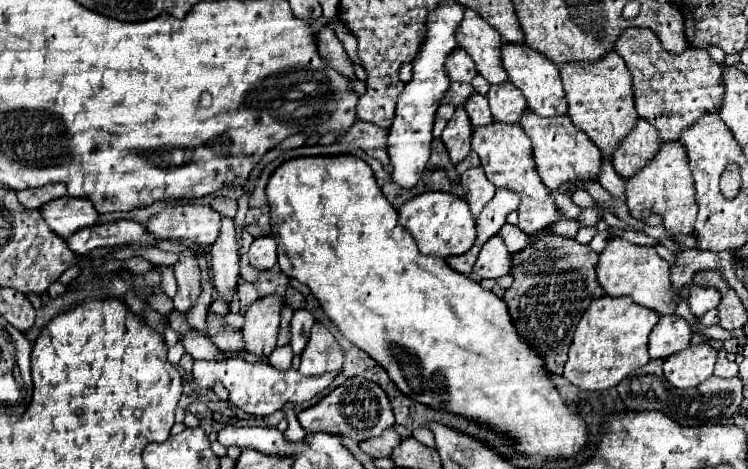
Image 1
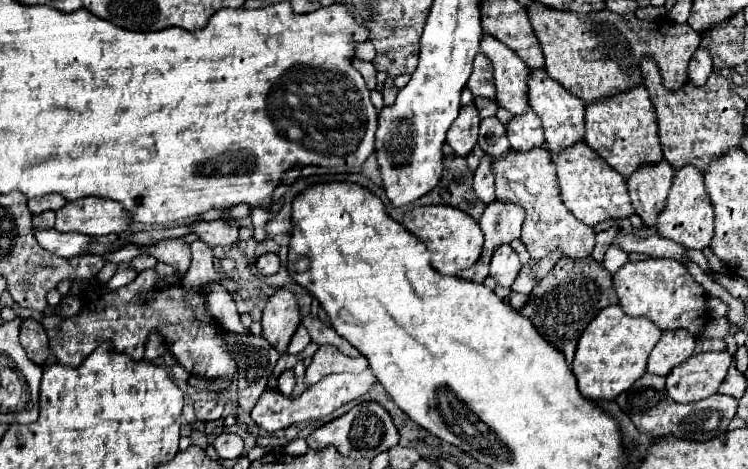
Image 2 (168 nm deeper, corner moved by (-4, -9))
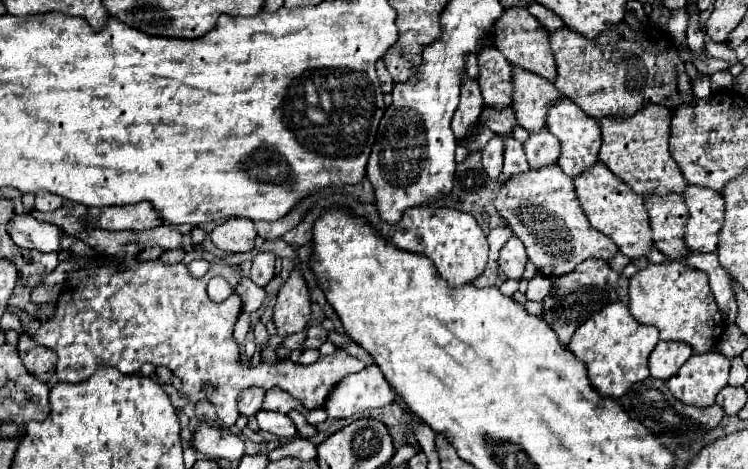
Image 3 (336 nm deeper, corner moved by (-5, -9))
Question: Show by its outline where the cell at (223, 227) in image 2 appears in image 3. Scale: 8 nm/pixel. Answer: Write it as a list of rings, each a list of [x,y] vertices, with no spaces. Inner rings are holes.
[[[228,218],[210,232],[210,238],[216,248],[224,252],[238,252],[238,254],[250,252],[254,248],[256,236],[258,234],[254,222],[248,218]]]

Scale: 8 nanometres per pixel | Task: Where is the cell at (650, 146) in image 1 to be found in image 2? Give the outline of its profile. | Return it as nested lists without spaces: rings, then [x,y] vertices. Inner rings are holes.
[[[667,160],[655,164],[643,164],[627,178],[627,190],[633,208],[649,228],[655,226],[657,214],[665,204],[667,192],[671,188],[671,178],[673,168]]]

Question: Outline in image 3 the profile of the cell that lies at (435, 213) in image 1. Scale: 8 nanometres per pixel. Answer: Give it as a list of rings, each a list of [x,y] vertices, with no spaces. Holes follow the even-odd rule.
[[[416,206],[406,210],[390,242],[400,250],[430,258],[440,276],[450,284],[450,288],[472,284],[472,280],[484,272],[484,266],[488,262],[488,242],[484,232],[480,230],[472,214],[452,208],[434,210],[428,206]]]

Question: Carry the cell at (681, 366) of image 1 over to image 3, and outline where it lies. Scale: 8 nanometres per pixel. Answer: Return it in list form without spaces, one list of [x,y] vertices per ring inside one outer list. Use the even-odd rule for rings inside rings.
[[[692,354],[668,380],[668,388],[682,404],[706,408],[714,404],[716,394],[728,384],[728,374],[730,360],[722,354]]]

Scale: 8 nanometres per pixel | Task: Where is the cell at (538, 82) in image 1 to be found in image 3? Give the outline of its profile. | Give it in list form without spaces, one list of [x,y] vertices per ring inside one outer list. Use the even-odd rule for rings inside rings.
[[[560,98],[556,106],[552,104],[548,110],[548,130],[560,140],[562,144],[562,156],[558,160],[558,166],[568,174],[570,178],[576,178],[584,172],[588,172],[596,162],[598,162],[598,150],[602,146],[602,136],[600,136],[600,126],[594,118],[586,116],[574,102],[568,98]]]

